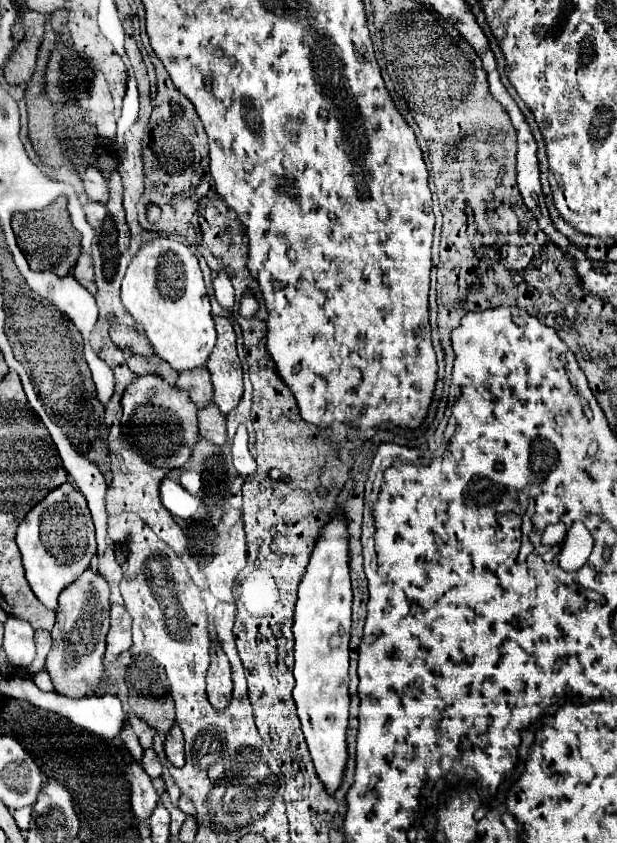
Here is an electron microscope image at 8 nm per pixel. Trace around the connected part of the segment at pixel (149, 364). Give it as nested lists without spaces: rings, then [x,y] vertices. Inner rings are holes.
[[[128,355],[126,359],[128,367],[132,369],[132,373],[136,375],[148,375],[148,373],[156,373],[160,359],[156,357],[140,357],[140,355]]]

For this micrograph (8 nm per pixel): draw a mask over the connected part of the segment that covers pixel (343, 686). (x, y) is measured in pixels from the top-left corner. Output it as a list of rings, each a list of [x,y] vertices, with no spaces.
[[[334,515],[314,545],[314,553],[298,589],[298,603],[292,627],[296,637],[294,701],[298,707],[298,719],[302,723],[302,733],[316,775],[330,795],[342,785],[348,761],[348,641],[352,613],[352,585],[348,561],[350,557],[346,519],[342,515]]]

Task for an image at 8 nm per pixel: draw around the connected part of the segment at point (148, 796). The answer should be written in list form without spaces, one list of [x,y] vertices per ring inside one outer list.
[[[136,761],[128,767],[128,781],[132,789],[132,811],[136,819],[146,821],[150,819],[156,803],[158,803],[158,793],[152,785],[152,779],[144,773],[142,767],[138,767]]]

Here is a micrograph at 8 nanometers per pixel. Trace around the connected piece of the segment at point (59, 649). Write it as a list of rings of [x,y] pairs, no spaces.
[[[86,569],[74,583],[70,583],[58,597],[56,625],[52,629],[52,651],[46,657],[46,671],[58,693],[80,699],[96,691],[96,687],[106,679],[102,655],[106,649],[106,635],[110,627],[110,591],[104,577]]]

